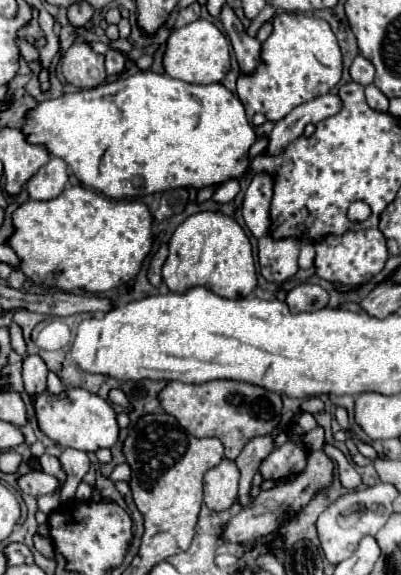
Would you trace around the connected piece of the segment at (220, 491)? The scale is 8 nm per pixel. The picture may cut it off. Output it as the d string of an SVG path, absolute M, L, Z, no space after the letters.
M223 459L217 467L205 473L205 505L211 511L225 511L237 499L239 469L231 459Z

